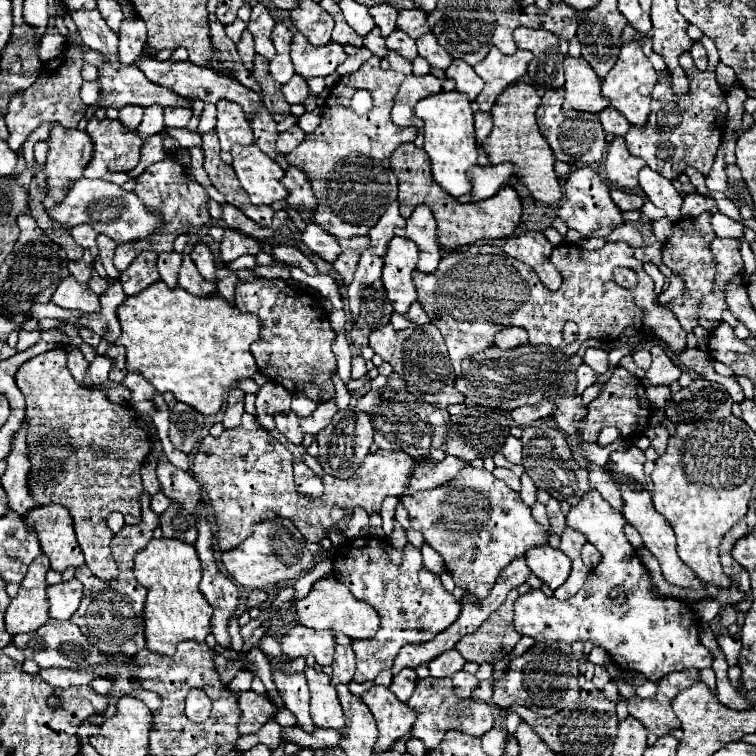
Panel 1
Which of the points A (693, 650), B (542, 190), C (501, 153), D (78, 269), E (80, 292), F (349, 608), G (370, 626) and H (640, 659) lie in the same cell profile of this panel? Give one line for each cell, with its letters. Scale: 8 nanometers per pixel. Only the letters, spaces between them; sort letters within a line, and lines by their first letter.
A H
B C
D
E
F G

